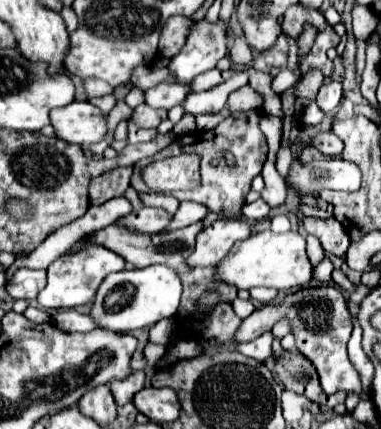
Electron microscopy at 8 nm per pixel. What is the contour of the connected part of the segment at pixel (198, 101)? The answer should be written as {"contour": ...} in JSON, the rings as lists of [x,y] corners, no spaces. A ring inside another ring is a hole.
{"contour":[[[241,71],[241,73],[235,73],[231,79],[227,79],[225,83],[213,87],[213,89],[207,89],[207,91],[201,91],[201,93],[191,93],[187,97],[187,101],[183,103],[185,111],[187,113],[219,113],[225,103],[227,103],[227,95],[243,85],[247,85],[247,71]]]}

